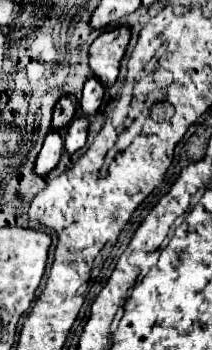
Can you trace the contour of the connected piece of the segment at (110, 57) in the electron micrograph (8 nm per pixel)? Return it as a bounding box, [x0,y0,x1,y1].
[90,26,130,88]

